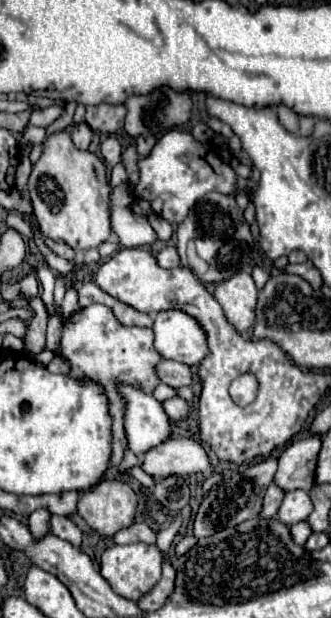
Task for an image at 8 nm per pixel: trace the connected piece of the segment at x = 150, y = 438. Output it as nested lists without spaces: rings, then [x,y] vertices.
[[[117,383],[117,391],[125,401],[127,443],[137,457],[171,435],[169,417],[153,395],[147,395],[129,383]]]

